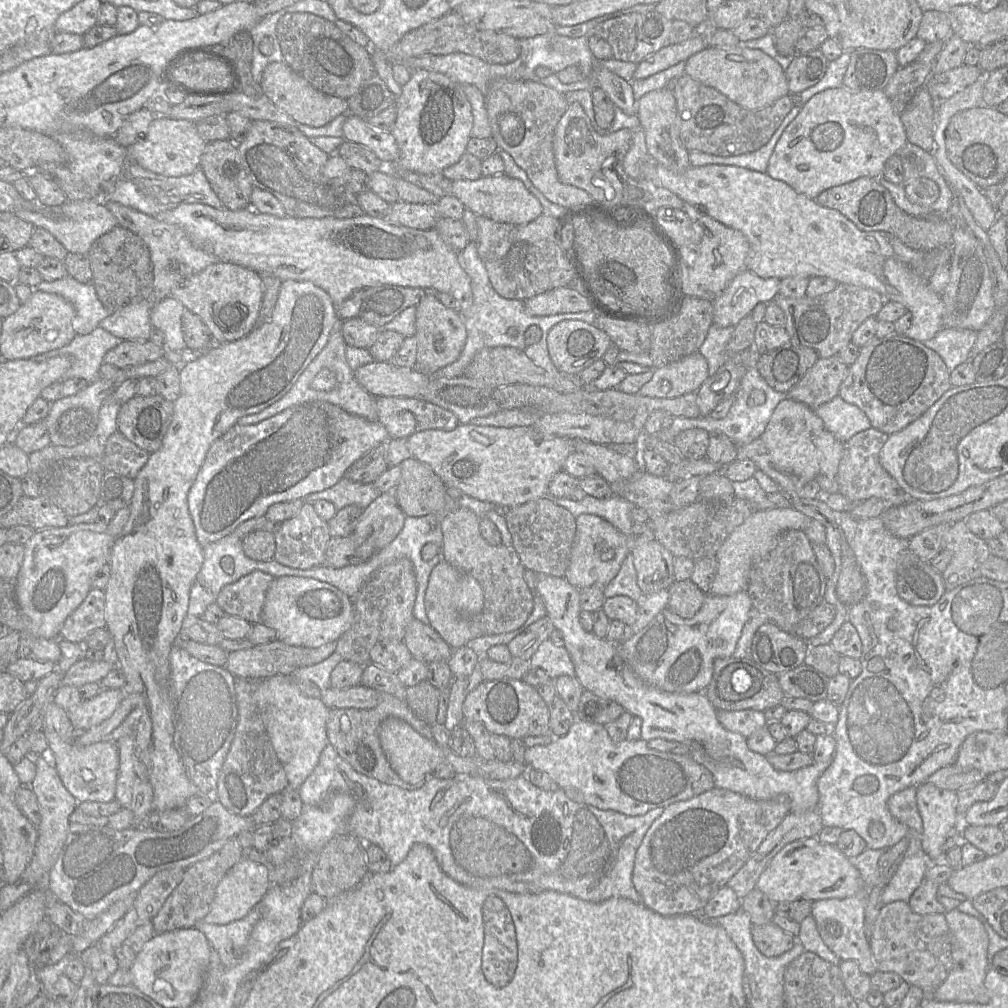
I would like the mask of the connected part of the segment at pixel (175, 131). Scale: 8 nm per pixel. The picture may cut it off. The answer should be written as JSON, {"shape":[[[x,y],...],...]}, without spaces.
{"shape":[[[156,116],[144,138],[127,148],[128,159],[142,168],[166,177],[189,175],[199,168],[207,142],[199,135],[196,122]]]}

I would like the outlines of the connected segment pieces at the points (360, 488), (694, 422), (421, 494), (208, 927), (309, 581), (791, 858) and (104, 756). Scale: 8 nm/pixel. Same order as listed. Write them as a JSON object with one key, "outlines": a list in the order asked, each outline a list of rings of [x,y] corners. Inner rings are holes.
{"outlines":[[[[343,477],[334,486],[309,494],[303,499],[303,503],[326,500],[333,503],[337,510],[349,505],[366,509],[380,494],[373,483],[358,483]]],[[[750,367],[747,369],[744,377],[742,378],[740,385],[734,393],[735,400],[732,404],[729,413],[723,419],[713,419],[709,415],[706,417],[699,416],[698,418],[685,418],[675,417],[672,425],[668,428],[661,429],[657,434],[651,436],[657,436],[659,440],[666,442],[673,442],[674,438],[682,431],[700,428],[709,432],[722,432],[724,433],[735,446],[741,446],[751,443],[758,437],[760,437],[773,414],[774,409],[780,401],[787,398],[787,393],[777,392],[772,389],[767,382],[762,378],[756,367]],[[753,390],[760,390],[765,395],[765,401],[762,404],[751,406],[748,404],[750,394]]],[[[411,457],[399,466],[401,477],[395,494],[400,509],[406,516],[442,516],[444,561],[473,576],[480,584],[484,595],[481,615],[487,635],[507,633],[521,627],[531,614],[534,602],[524,579],[526,569],[514,547],[490,545],[480,533],[480,518],[473,511],[459,507],[458,502],[447,494],[447,486],[429,465]]],[[[260,902],[243,918],[218,925],[198,921],[193,928],[200,930],[215,949],[225,968],[235,966],[248,944],[254,925],[261,917]]],[[[274,578],[265,596],[260,623],[276,631],[277,640],[288,645],[318,648],[336,641],[353,621],[353,599],[338,588],[314,578]]],[[[817,838],[799,839],[784,846],[760,875],[756,888],[773,903],[805,899],[844,899],[862,894],[863,886],[858,870],[835,846],[824,844]]],[[[53,701],[42,712],[43,733],[48,742],[48,756],[54,764],[65,788],[80,802],[110,802],[115,800],[116,782],[119,770],[117,742],[97,742],[80,746],[73,738],[73,726],[67,711]]]]}

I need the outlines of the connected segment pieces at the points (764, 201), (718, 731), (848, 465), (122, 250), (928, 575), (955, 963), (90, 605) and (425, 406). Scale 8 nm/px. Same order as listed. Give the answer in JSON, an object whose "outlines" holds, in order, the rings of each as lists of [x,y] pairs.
{"outlines":[[[[650,155],[649,160],[641,164],[641,175],[654,185],[668,189],[721,224],[742,232],[749,242],[746,269],[755,275],[763,279],[779,280],[787,277],[823,276],[839,284],[873,289],[885,301],[899,303],[911,312],[913,323],[904,336],[920,342],[932,339],[943,328],[944,304],[941,295],[929,287],[925,278],[897,257],[885,234],[860,230],[839,211],[819,205],[815,199],[797,193],[785,182],[773,179],[767,173],[728,165],[690,166],[683,173],[675,173]]],[[[537,573],[536,590],[543,599],[546,615],[555,629],[562,632],[575,668],[575,676],[584,687],[605,699],[620,704],[627,712],[642,719],[641,739],[648,742],[655,738],[685,744],[689,756],[706,767],[713,775],[715,786],[755,800],[769,800],[787,795],[791,802],[790,813],[803,813],[818,809],[817,781],[830,766],[832,759],[813,763],[794,771],[774,769],[768,758],[751,751],[747,738],[725,729],[717,718],[717,710],[704,692],[688,694],[669,693],[645,683],[623,659],[623,640],[609,641],[587,632],[580,623],[580,589],[564,577]]],[[[871,427],[855,434],[844,443],[836,476],[839,494],[854,503],[876,497],[884,500],[888,506],[900,506],[911,500],[879,461],[879,453],[888,437],[889,435]]],[[[117,225],[93,242],[88,257],[97,296],[110,313],[135,299],[152,301],[153,272],[150,253],[140,237]]],[[[908,548],[897,562],[896,589],[904,601],[914,606],[933,606],[947,591],[942,573]]],[[[957,909],[944,915],[950,932],[952,968],[944,982],[933,992],[933,999],[940,1002],[987,1004],[989,995],[984,980],[989,969],[988,935],[980,921],[973,916]]],[[[91,589],[84,601],[66,618],[59,637],[83,644],[86,637],[99,628],[106,628],[105,592]]],[[[376,397],[377,420],[385,427],[389,438],[407,438],[422,430],[441,429],[451,431],[459,424],[449,410],[418,397]]]]}

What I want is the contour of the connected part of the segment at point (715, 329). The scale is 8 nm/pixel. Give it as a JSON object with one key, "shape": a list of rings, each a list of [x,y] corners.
{"shape":[[[712,324],[709,328],[706,338],[698,351],[707,360],[709,376],[714,375],[731,354],[736,354],[727,351],[727,344],[733,332],[733,326],[720,327]]]}

